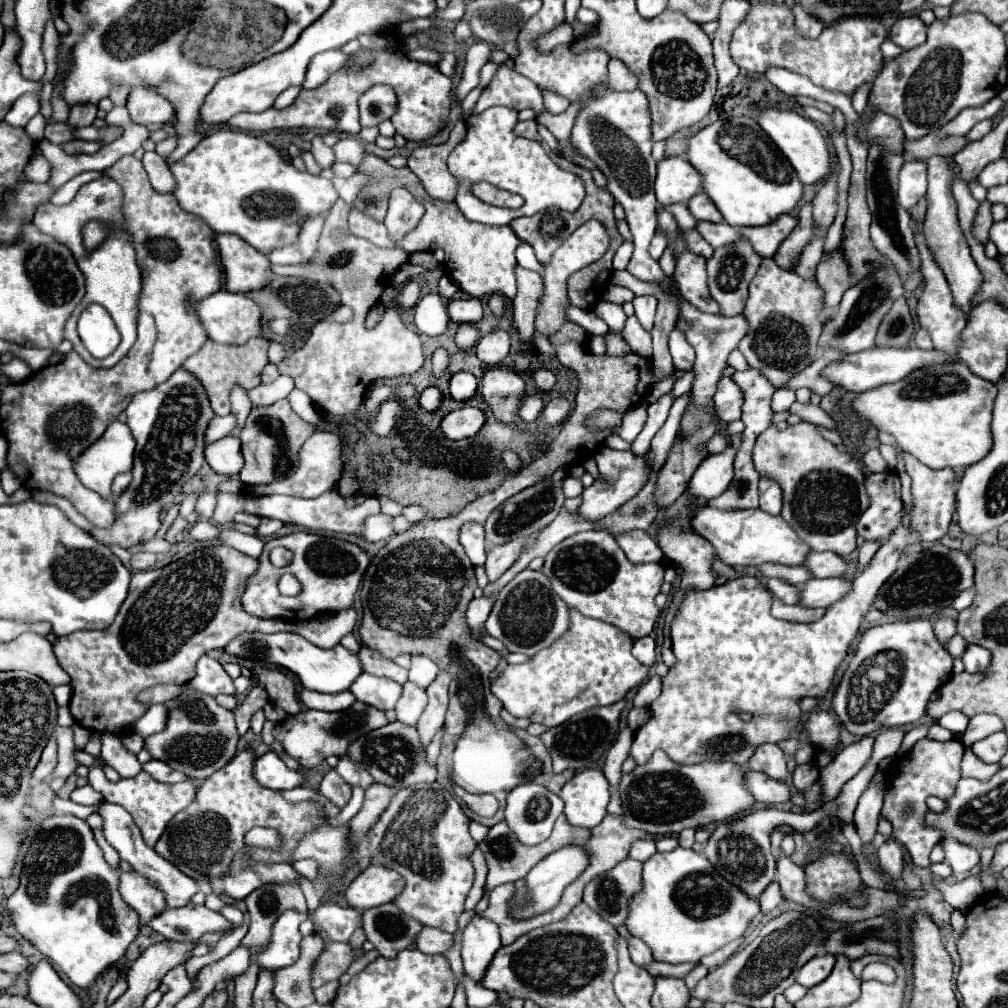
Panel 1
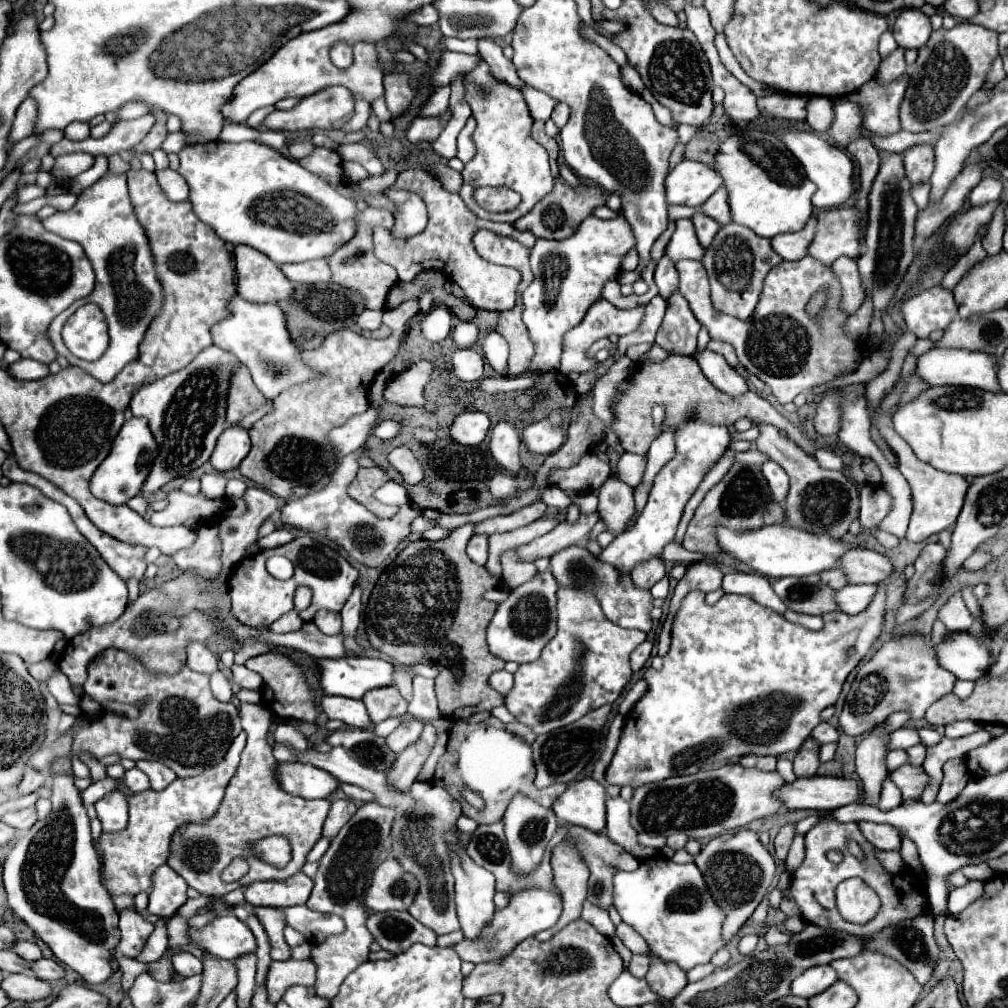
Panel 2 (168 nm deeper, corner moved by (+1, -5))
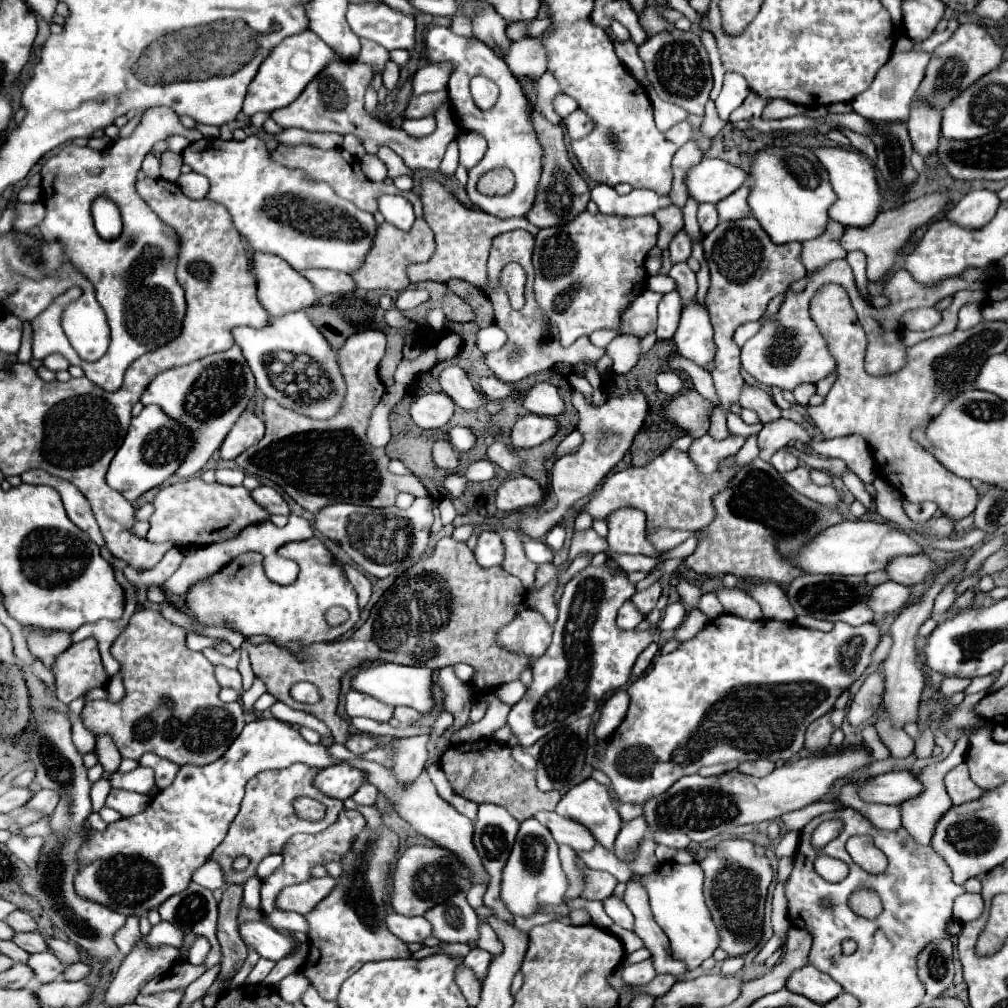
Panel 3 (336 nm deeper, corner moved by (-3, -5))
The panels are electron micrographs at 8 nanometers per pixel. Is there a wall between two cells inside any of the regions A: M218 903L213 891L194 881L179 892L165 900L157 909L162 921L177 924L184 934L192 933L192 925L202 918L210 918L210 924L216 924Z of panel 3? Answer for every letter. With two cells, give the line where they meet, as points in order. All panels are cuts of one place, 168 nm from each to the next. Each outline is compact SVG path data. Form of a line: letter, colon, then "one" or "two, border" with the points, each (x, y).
A: one

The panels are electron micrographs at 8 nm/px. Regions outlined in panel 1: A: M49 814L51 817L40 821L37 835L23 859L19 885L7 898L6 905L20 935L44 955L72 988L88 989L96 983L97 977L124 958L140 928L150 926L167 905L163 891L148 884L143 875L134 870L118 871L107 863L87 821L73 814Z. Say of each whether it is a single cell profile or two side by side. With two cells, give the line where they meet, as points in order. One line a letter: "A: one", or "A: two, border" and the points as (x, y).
A: two, border (119, 871), (118, 893), (137, 916), (139, 928)

